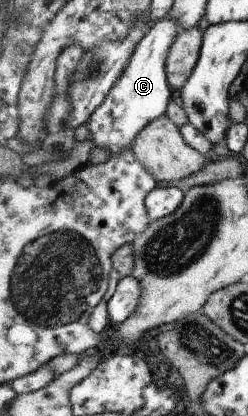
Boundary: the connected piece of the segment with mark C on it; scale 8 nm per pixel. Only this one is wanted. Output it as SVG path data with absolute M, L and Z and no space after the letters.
M173 16L157 20L149 32L137 43L128 66L119 81L110 91L103 105L88 120L93 144L108 149L114 156L125 147L131 148L136 136L149 123L161 118L168 111L172 100L172 89L168 85L167 62L173 43L182 29L180 21Z

